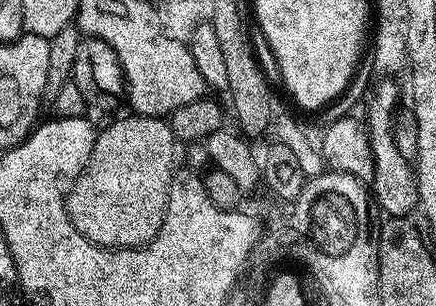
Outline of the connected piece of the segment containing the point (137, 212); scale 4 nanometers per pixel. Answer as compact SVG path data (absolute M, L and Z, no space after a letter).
M131 117L130 134L102 134L94 140L94 147L86 169L74 179L65 191L66 215L74 227L95 246L104 246L108 250L132 250L150 243L160 232L166 219L168 192L174 185L174 146L176 139L169 121L165 117Z

